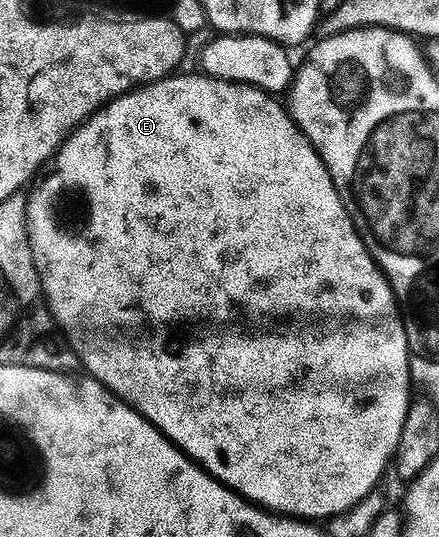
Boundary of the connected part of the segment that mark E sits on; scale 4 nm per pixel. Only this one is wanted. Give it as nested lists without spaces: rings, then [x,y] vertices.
[[[175,73],[168,79],[161,79],[155,83],[147,83],[144,87],[137,87],[127,95],[114,99],[107,107],[94,114],[87,123],[83,123],[69,139],[63,143],[58,154],[49,164],[48,170],[33,184],[32,190],[26,199],[26,232],[30,238],[30,248],[38,276],[42,282],[42,293],[46,296],[46,304],[54,315],[58,330],[62,332],[70,348],[78,355],[78,362],[84,368],[85,374],[97,383],[104,384],[110,392],[122,400],[123,403],[144,416],[165,439],[169,439],[175,447],[179,447],[193,463],[197,463],[202,470],[220,481],[230,491],[242,496],[247,503],[261,507],[263,511],[281,515],[287,519],[301,519],[303,521],[329,521],[343,515],[346,511],[360,505],[370,494],[379,490],[378,482],[386,470],[391,470],[397,447],[400,445],[401,433],[404,431],[405,419],[408,417],[412,404],[410,387],[410,361],[412,352],[406,326],[402,320],[402,313],[398,306],[390,282],[379,267],[377,261],[370,256],[370,251],[362,239],[362,234],[356,229],[352,217],[342,203],[340,193],[318,156],[318,150],[310,144],[310,138],[299,129],[298,124],[290,116],[289,110],[277,103],[275,96],[268,91],[261,91],[258,87],[249,87],[247,83],[233,83],[223,79],[214,79],[210,75],[195,73],[182,75]]]

